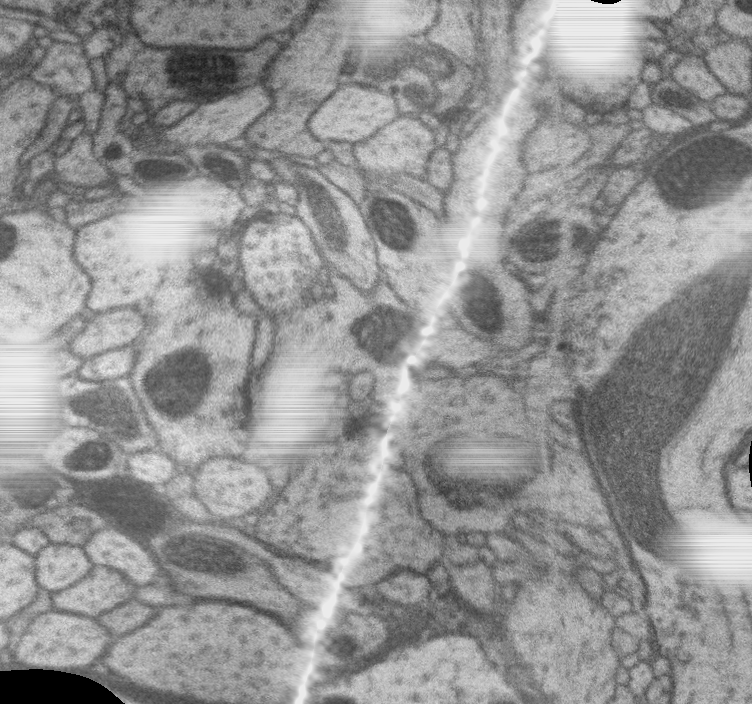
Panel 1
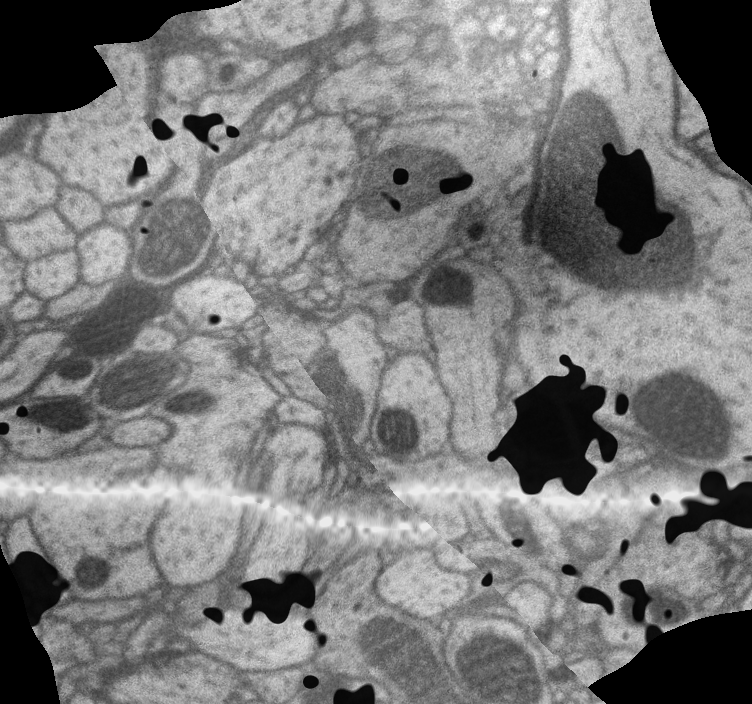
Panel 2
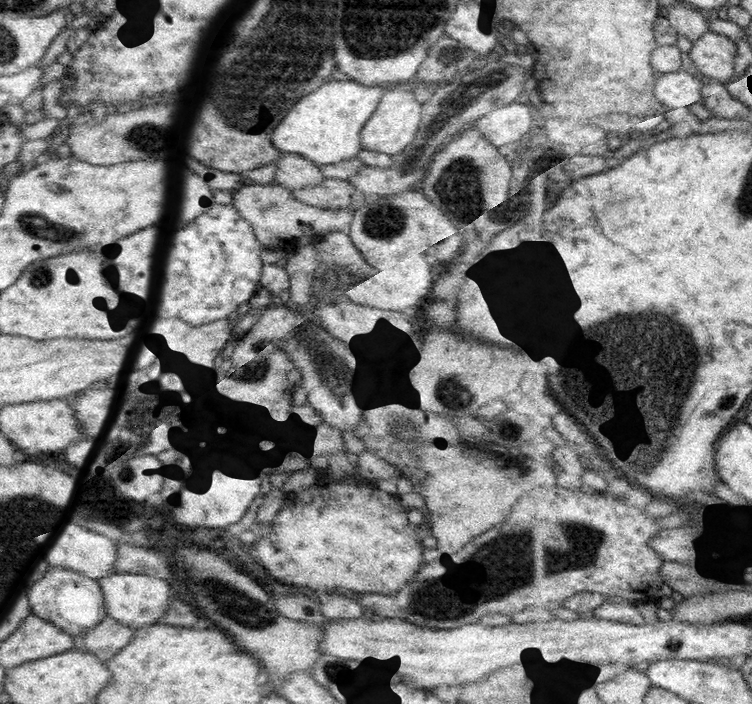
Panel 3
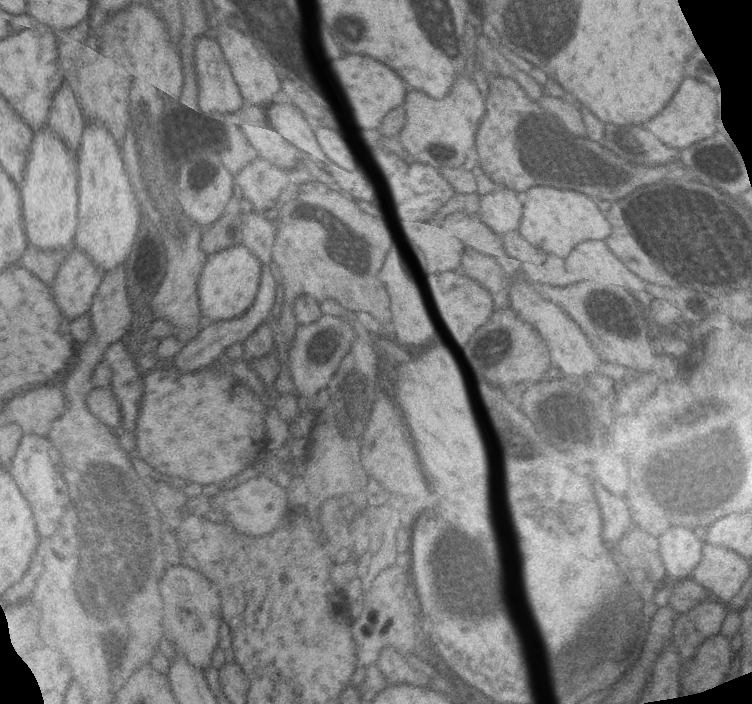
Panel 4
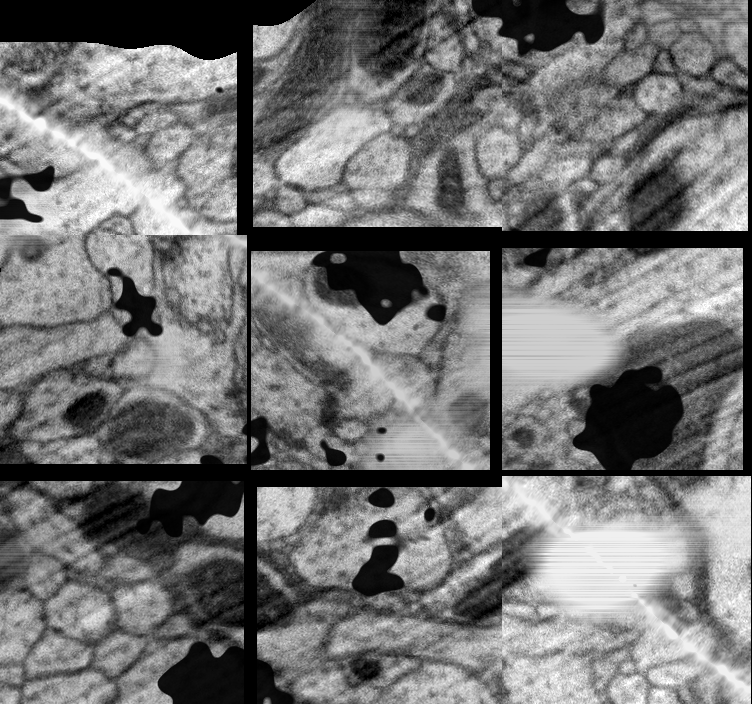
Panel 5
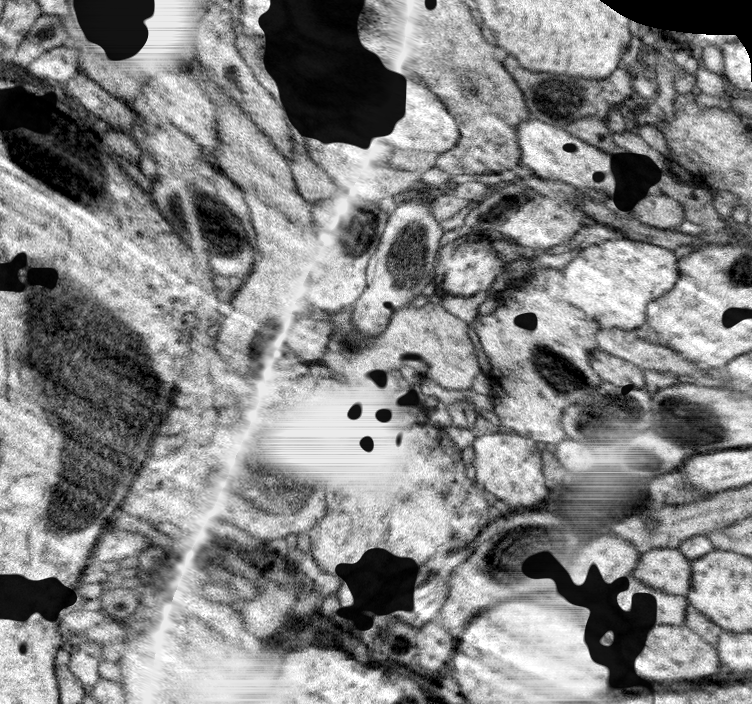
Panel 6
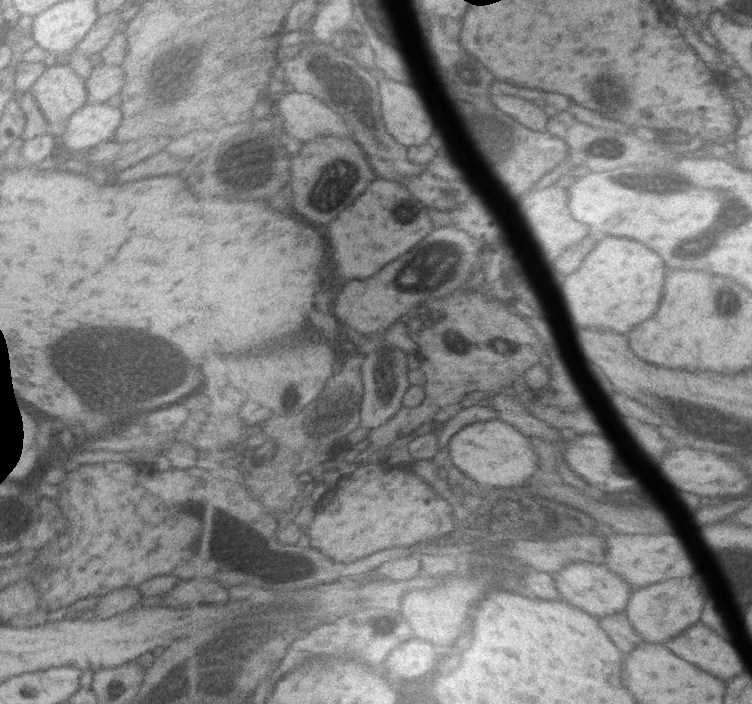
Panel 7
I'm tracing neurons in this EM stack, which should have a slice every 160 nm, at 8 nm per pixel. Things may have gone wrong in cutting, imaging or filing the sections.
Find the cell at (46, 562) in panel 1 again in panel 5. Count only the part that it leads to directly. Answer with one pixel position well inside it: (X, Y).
(78, 611)

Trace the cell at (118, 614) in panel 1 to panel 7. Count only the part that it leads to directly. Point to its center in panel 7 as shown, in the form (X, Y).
(625, 636)

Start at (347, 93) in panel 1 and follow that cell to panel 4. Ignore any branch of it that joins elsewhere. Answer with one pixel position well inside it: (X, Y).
(554, 218)

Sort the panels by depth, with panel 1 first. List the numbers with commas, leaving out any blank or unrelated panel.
1, 6, 2, 5, 3, 7, 4

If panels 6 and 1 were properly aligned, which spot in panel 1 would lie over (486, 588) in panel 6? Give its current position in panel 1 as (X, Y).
(263, 594)

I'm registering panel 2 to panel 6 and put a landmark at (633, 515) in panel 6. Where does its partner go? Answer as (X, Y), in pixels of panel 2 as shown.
(78, 321)

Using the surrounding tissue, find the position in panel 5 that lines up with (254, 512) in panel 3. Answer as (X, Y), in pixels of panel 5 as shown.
(311, 524)

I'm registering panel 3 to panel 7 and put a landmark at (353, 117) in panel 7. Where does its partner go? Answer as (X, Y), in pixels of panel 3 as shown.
(446, 131)

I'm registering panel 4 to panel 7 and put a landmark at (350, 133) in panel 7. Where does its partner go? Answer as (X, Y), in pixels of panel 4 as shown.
(553, 318)

